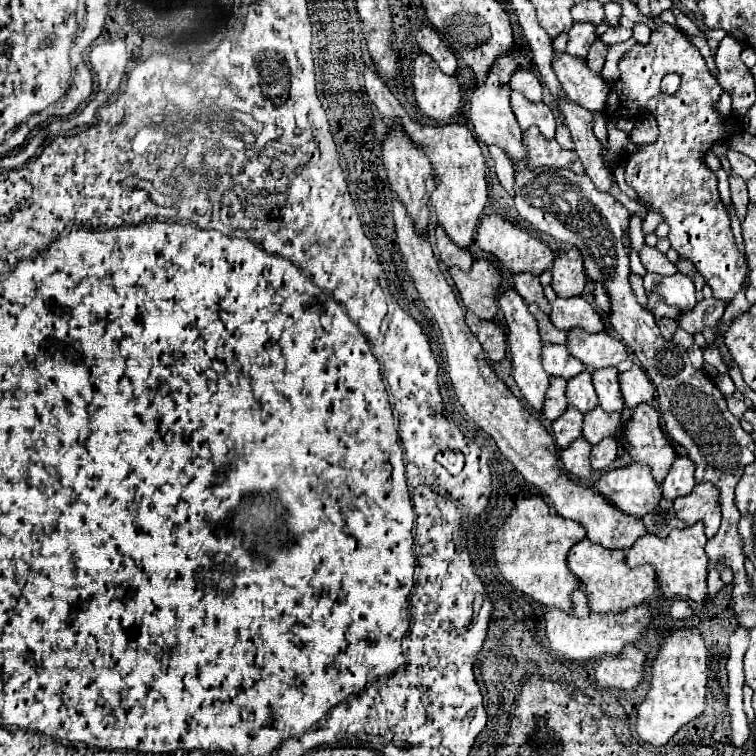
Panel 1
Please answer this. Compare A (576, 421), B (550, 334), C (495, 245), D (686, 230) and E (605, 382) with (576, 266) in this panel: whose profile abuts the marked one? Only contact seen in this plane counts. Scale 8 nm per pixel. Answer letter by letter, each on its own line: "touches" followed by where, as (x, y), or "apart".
A: apart
B: apart
C: touches (553, 261)
D: apart
E: apart

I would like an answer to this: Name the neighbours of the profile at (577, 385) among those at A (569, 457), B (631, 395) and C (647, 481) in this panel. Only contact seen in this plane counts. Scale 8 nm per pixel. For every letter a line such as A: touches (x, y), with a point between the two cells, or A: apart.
A: apart
B: apart
C: apart

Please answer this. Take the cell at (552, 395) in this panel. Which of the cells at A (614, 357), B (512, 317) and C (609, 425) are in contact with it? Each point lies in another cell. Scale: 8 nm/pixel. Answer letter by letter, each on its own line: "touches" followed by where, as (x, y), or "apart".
A: apart
B: touches (544, 395)
C: apart

